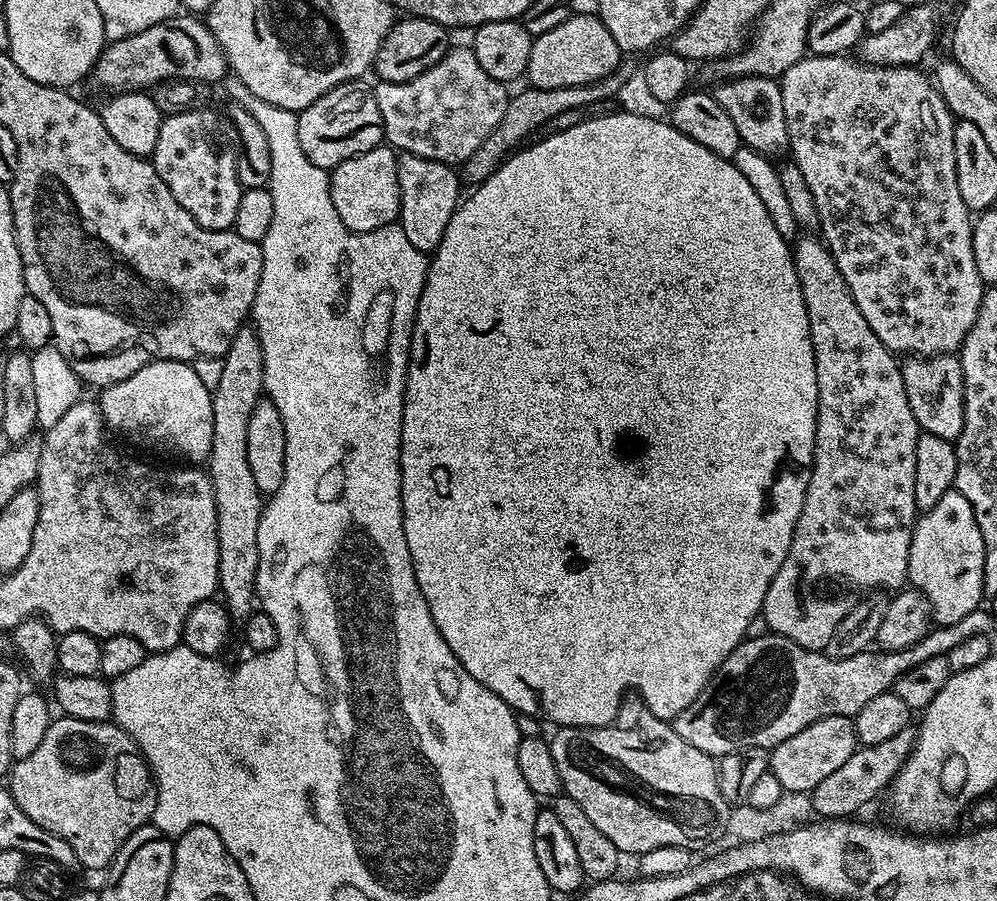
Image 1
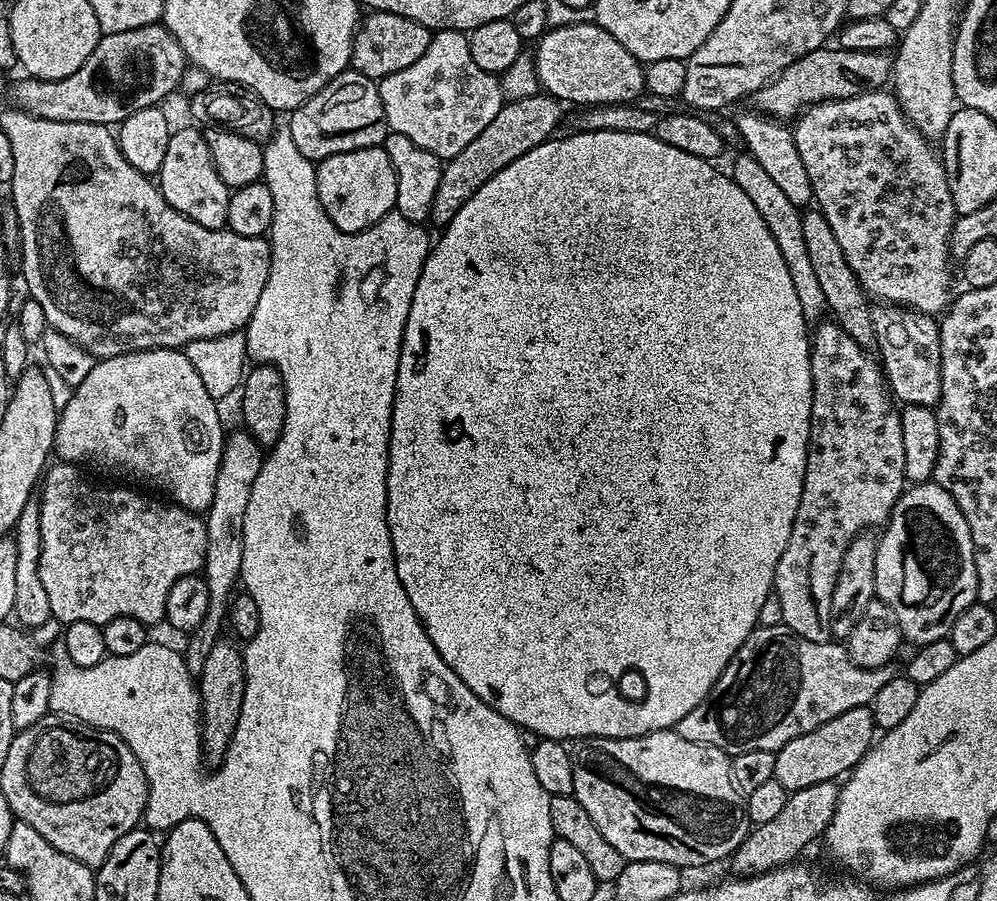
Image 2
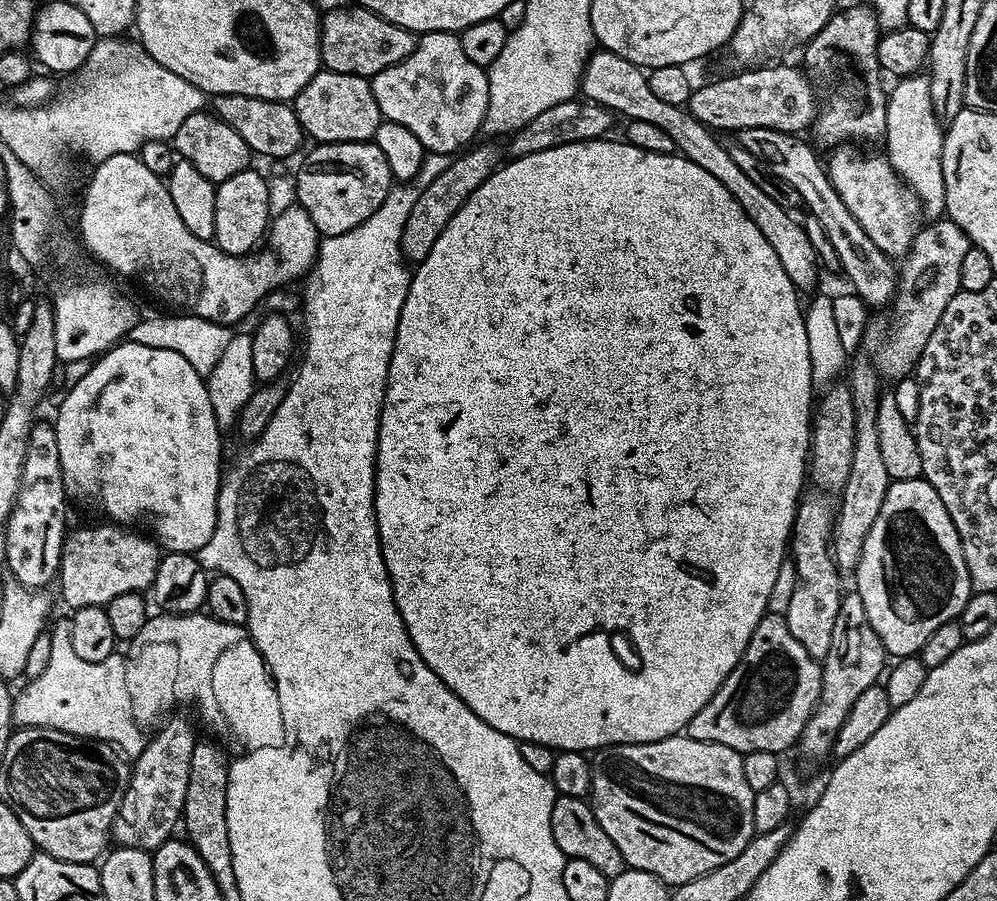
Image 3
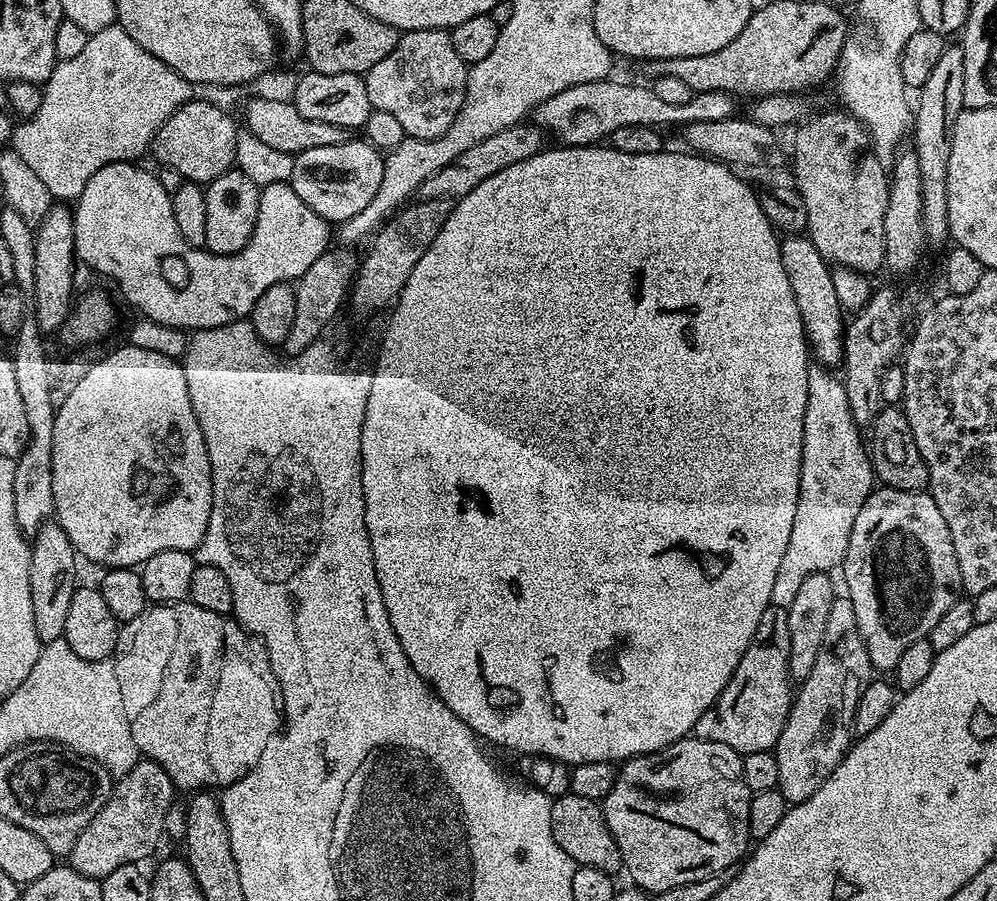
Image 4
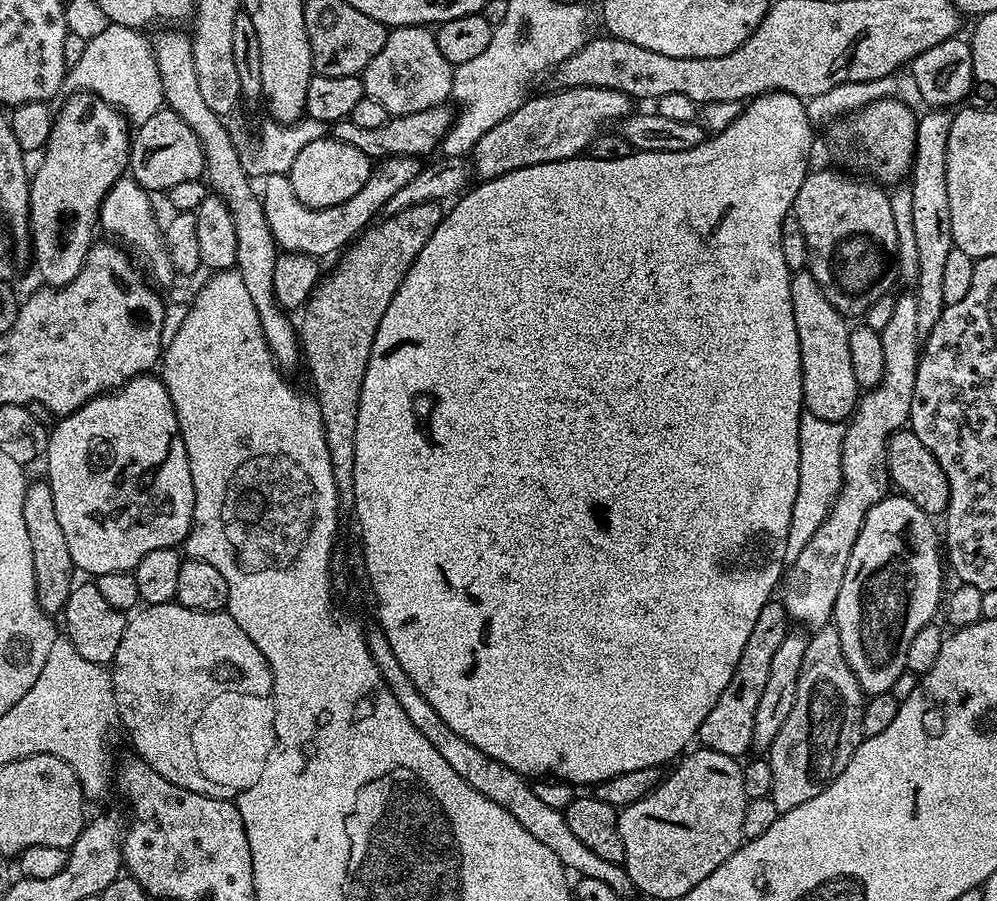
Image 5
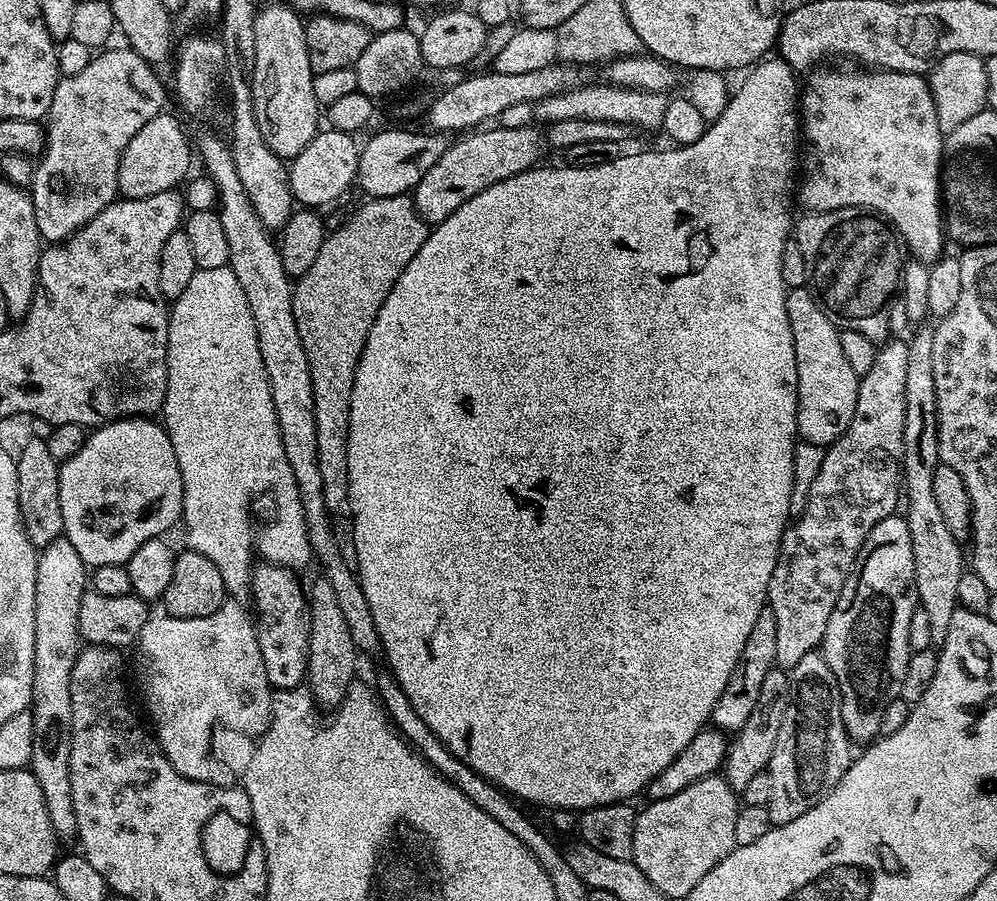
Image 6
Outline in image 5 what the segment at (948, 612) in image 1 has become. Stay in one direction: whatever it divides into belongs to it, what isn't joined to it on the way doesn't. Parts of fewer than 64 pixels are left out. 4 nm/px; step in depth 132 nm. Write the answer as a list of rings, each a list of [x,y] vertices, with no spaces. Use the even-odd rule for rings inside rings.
[[[889,494],[870,506],[870,514],[866,514],[866,522],[862,522],[858,542],[854,542],[850,562],[846,562],[846,578],[842,578],[842,590],[838,590],[832,620],[838,630],[838,638],[842,638],[846,666],[850,666],[858,686],[868,696],[891,692],[897,687],[895,684],[899,682],[900,675],[906,672],[906,650],[914,634],[918,634],[922,626],[933,623],[941,611],[942,597],[946,592],[946,564],[942,559],[942,540],[937,525],[935,528],[932,524],[935,524],[933,517],[914,506],[914,502],[899,494]]]

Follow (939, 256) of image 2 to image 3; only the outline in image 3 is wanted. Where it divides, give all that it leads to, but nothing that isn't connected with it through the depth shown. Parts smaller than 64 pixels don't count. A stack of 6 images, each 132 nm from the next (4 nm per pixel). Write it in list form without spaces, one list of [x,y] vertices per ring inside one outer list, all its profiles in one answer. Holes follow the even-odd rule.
[[[852,142],[835,145],[828,158],[826,156],[828,178],[839,197],[846,202],[846,210],[858,218],[858,226],[870,234],[874,246],[887,256],[903,258],[908,255],[922,227],[920,199],[904,185],[904,179],[894,170],[887,155],[875,156],[860,148],[863,147]]]

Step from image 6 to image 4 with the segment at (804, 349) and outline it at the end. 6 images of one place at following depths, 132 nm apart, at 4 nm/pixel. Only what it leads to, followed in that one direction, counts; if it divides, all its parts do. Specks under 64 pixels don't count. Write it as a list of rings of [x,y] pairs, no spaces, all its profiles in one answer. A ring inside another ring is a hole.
[[[792,234],[780,240],[780,253],[782,254],[782,266],[786,266],[786,278],[790,278],[790,290],[794,290],[800,317],[804,323],[804,335],[807,336],[810,352],[821,365],[839,365],[844,359],[844,334],[846,331],[846,312],[841,308],[834,283],[831,278],[833,269],[827,260],[818,254],[814,242],[804,234]]]

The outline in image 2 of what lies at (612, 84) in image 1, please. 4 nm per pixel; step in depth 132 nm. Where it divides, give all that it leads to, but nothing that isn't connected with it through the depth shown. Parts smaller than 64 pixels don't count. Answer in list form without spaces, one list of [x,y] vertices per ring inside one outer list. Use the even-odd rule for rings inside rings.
[[[547,94],[527,96],[504,103],[494,122],[490,122],[490,126],[486,126],[486,130],[482,130],[482,134],[478,134],[478,138],[474,138],[474,142],[470,142],[470,146],[462,150],[462,154],[443,165],[438,194],[434,194],[432,203],[431,223],[434,222],[437,226],[448,224],[454,214],[458,214],[458,210],[462,210],[462,206],[470,202],[474,190],[486,186],[486,182],[490,182],[490,178],[494,178],[498,170],[510,166],[514,158],[522,158],[522,154],[534,150],[534,146],[549,139],[555,133],[552,131],[555,130],[556,123],[564,116],[564,108],[566,109],[565,101]]]

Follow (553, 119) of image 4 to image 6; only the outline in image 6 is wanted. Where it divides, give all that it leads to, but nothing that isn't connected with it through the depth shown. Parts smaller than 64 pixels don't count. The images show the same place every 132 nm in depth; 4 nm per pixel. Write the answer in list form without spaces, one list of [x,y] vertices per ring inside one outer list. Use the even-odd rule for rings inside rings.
[[[492,128],[472,130],[461,135],[457,142],[449,143],[447,150],[422,174],[422,182],[418,182],[411,193],[412,202],[418,214],[429,225],[435,226],[450,218],[462,202],[470,202],[474,194],[482,194],[486,186],[494,186],[494,182],[502,182],[506,178],[514,178],[514,174],[527,172],[537,163],[540,151],[546,148],[546,140],[536,128]]]

